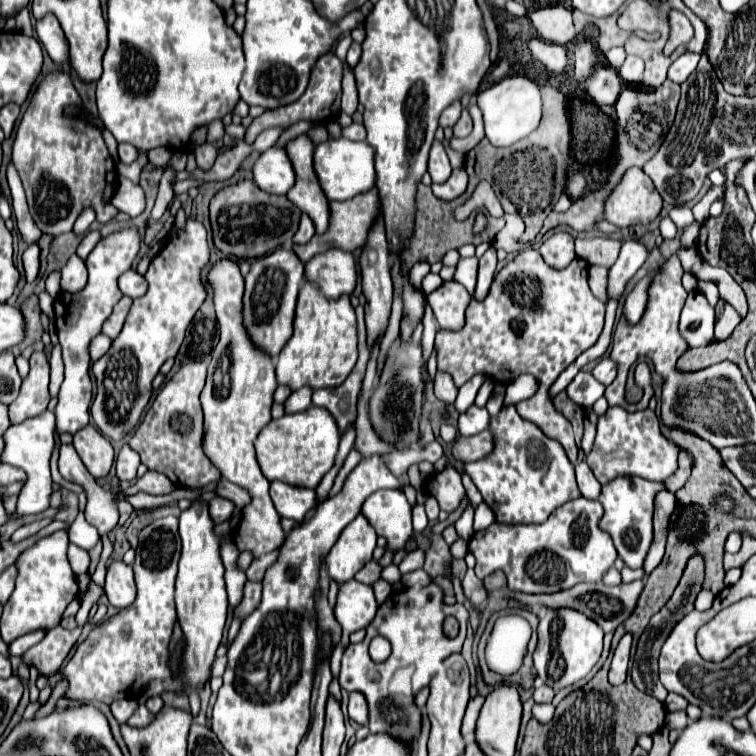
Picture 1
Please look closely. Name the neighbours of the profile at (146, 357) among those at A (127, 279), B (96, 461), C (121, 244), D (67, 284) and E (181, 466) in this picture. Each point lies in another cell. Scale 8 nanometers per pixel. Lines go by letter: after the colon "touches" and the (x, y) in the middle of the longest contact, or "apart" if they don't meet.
A: touches (145, 290)
B: touches (101, 433)
C: touches (93, 392)
D: apart
E: touches (136, 425)

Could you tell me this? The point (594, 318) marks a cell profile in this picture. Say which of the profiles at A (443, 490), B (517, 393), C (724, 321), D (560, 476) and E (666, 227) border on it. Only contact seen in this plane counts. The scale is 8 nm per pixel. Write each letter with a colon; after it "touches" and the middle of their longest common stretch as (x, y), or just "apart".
A: apart
B: touches (533, 377)
C: apart
D: touches (545, 433)
E: apart

